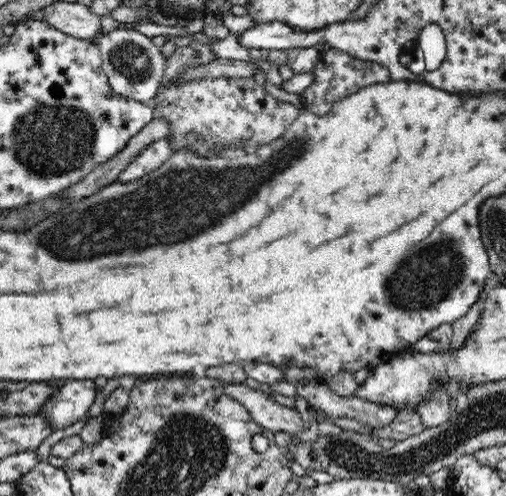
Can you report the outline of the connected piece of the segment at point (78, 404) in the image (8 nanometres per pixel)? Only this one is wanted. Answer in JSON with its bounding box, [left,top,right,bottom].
[39,380,98,429]

